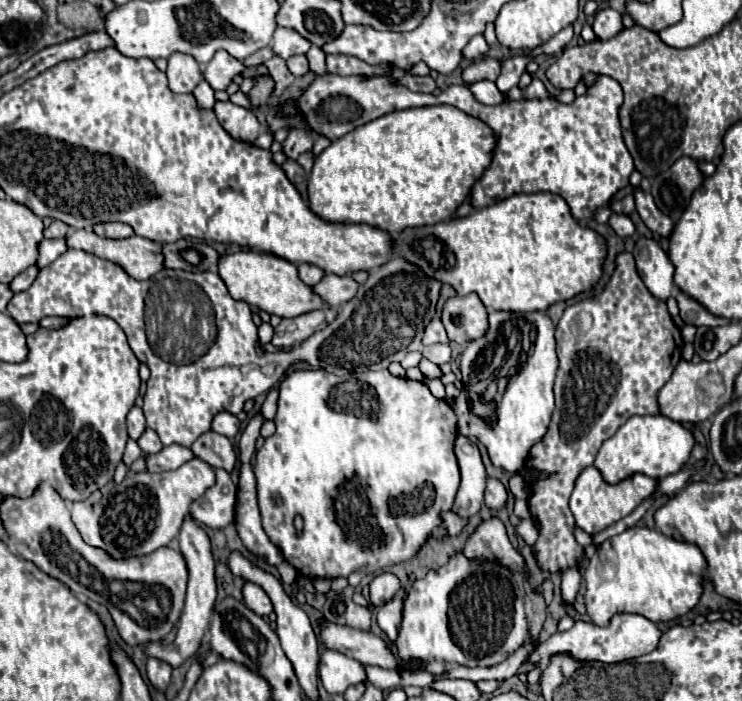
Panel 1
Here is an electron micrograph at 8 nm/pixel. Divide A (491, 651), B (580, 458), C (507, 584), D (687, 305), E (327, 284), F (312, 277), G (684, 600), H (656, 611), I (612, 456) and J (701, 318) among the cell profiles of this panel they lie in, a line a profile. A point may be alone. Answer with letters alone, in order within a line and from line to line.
A C
B
D J
E
F
G H
I

